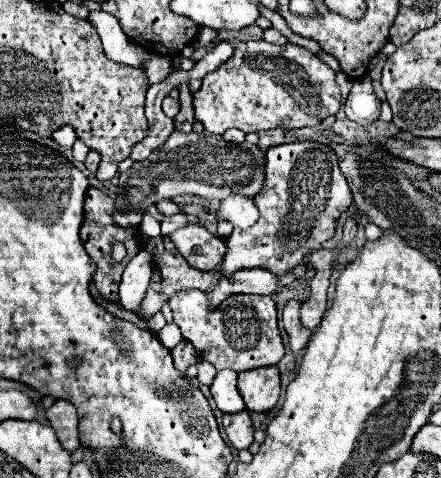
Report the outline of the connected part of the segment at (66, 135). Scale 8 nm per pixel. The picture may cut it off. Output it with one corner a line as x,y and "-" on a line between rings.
65,125
65,127
61,127
61,129
57,129
55,133
53,133
53,141
57,143
57,145
61,145
63,149
71,149
73,147
73,143
75,143
75,131
69,127
69,125

